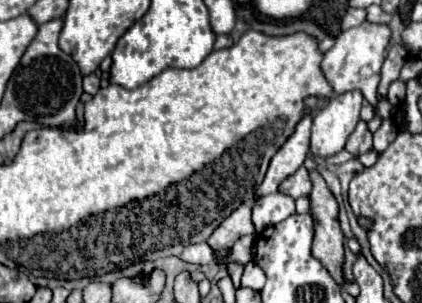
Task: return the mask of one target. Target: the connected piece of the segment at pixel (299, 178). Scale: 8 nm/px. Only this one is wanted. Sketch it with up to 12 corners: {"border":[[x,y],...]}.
{"border":[[300,166],[280,182],[280,192],[292,198],[308,196],[312,184]]}

